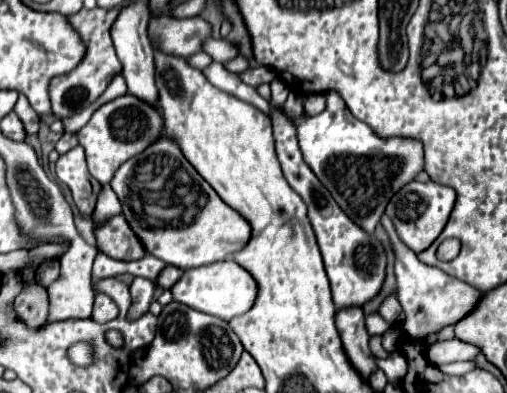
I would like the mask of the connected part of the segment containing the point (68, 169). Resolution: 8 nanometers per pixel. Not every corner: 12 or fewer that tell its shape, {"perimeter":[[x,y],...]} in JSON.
{"perimeter":[[81,146],[57,160],[57,176],[81,214],[95,210],[101,184],[91,178]]}

